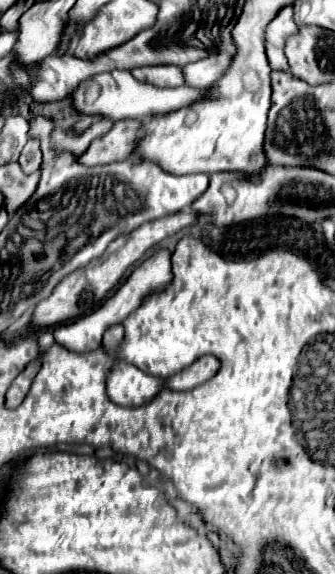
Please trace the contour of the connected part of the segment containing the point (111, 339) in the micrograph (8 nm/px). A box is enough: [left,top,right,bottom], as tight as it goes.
[103,324,123,348]

